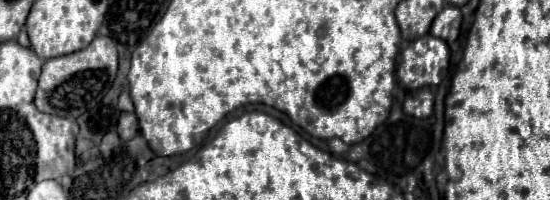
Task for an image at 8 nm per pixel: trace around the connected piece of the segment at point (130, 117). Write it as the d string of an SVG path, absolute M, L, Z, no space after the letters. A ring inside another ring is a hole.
M122 113L118 119L118 135L122 141L130 141L138 133L138 121L134 113Z

